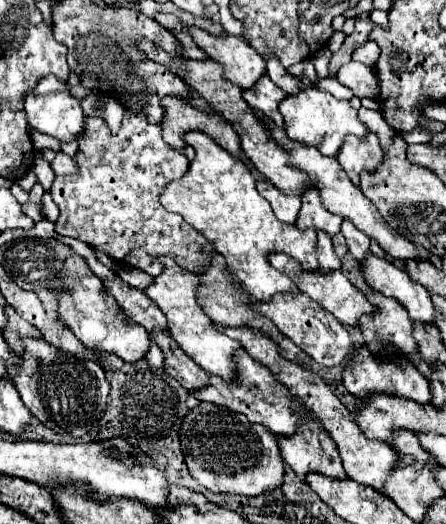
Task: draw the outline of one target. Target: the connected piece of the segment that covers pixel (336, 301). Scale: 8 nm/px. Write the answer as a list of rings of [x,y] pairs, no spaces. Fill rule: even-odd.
[[[270,254],[270,264],[280,270],[282,274],[286,274],[288,278],[292,278],[292,282],[296,282],[296,286],[300,288],[300,292],[308,294],[314,298],[314,302],[318,302],[320,306],[324,306],[324,310],[332,312],[342,324],[346,326],[356,326],[358,328],[358,320],[364,314],[374,314],[374,306],[368,302],[368,298],[342,274],[342,272],[330,272],[330,274],[320,274],[320,272],[306,272],[300,268],[300,264],[284,254]]]

